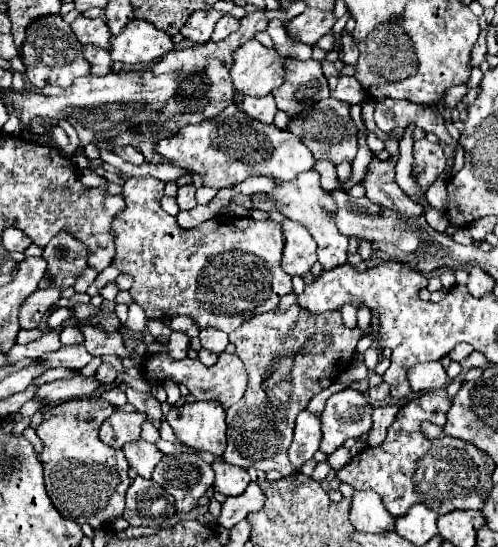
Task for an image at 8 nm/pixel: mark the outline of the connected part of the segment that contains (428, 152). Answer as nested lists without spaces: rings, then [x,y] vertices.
[[[422,138],[414,142],[414,166],[412,166],[412,176],[416,178],[418,186],[422,188],[422,194],[426,192],[428,186],[434,184],[434,180],[442,174],[446,166],[446,158],[442,152],[440,144],[432,144],[430,140]]]

